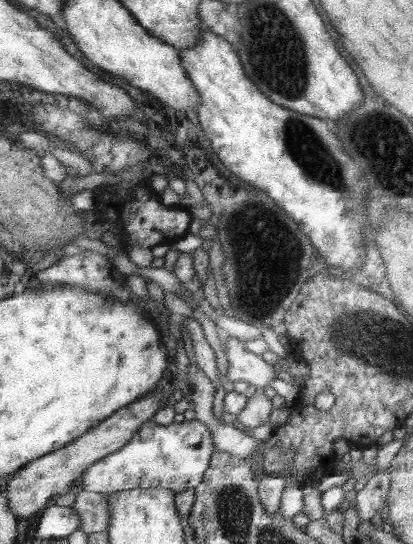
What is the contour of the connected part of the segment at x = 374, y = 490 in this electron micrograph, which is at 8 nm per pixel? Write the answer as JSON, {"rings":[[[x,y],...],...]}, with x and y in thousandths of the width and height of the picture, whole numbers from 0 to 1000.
{"rings":[[[942,862],[925,871],[901,871],[881,897],[864,906],[860,932],[879,960],[893,960],[908,947],[918,947],[939,925],[947,903],[947,875]]]}

